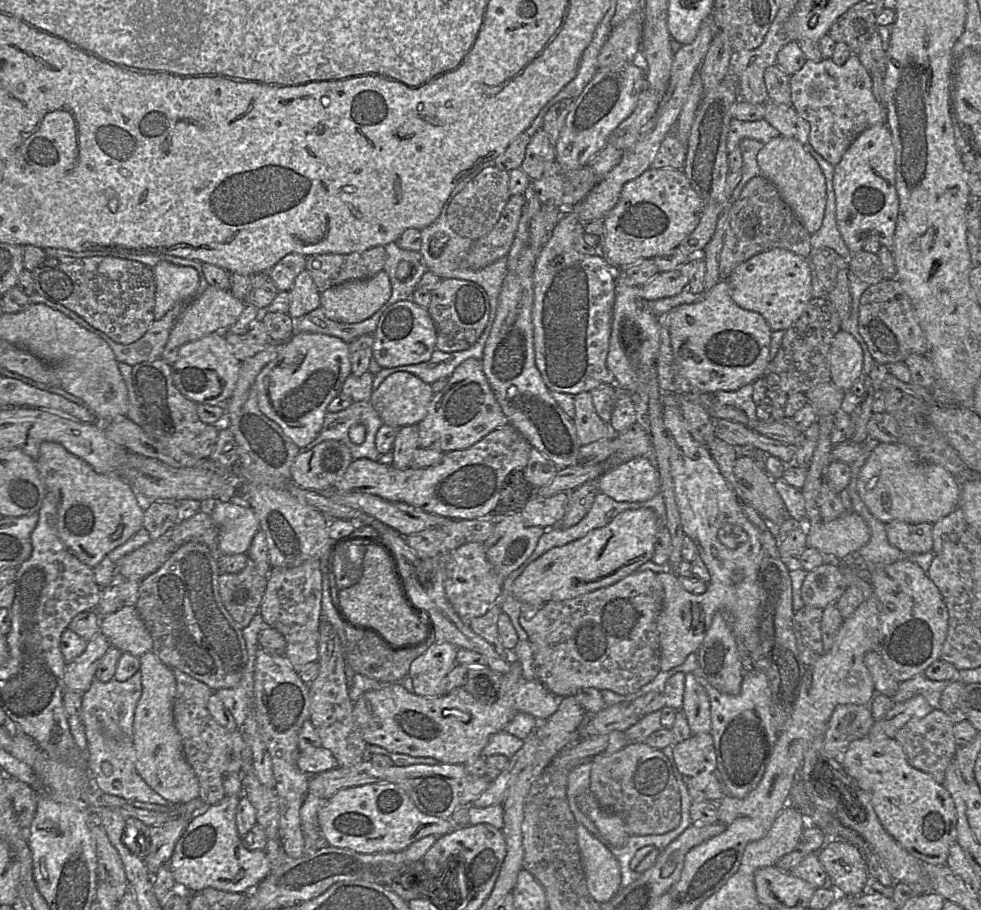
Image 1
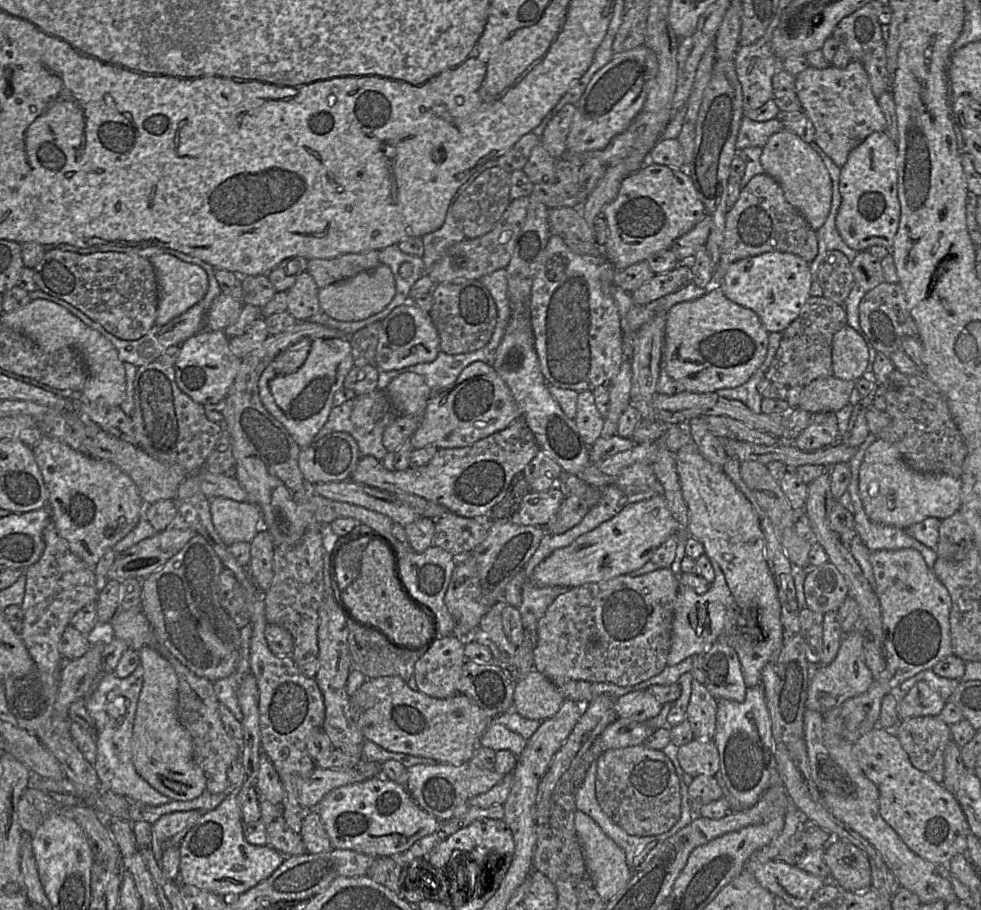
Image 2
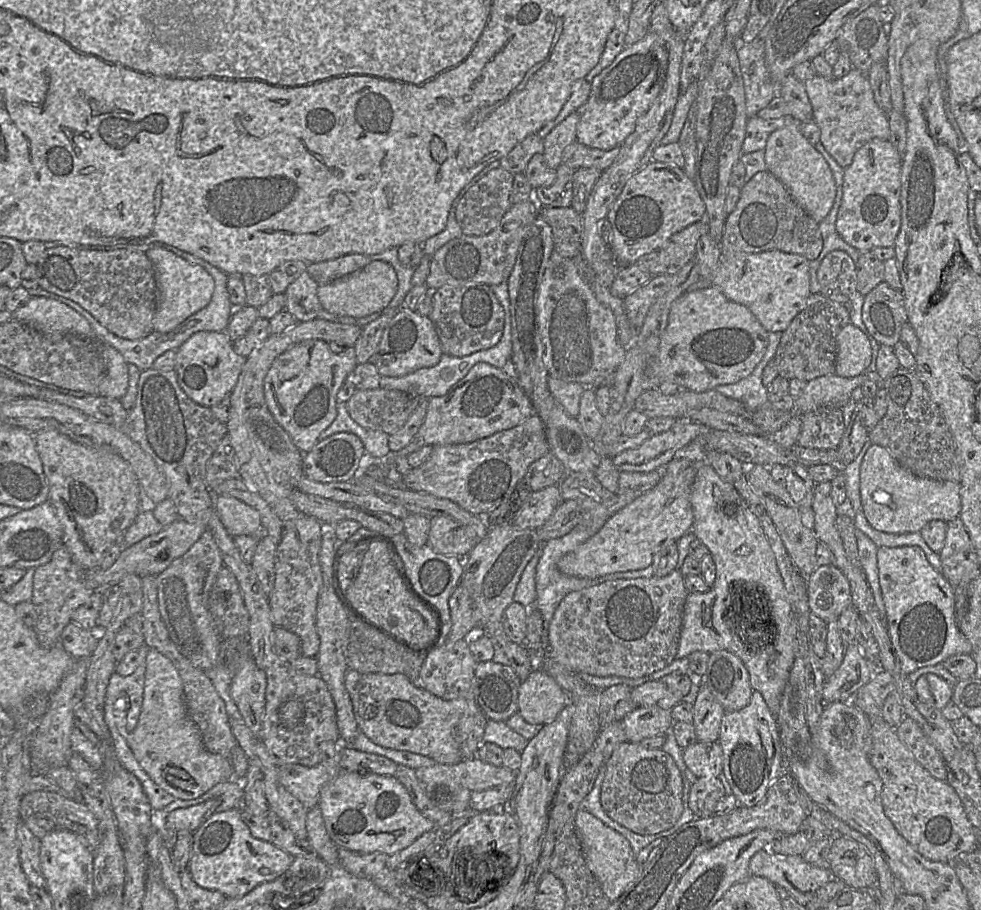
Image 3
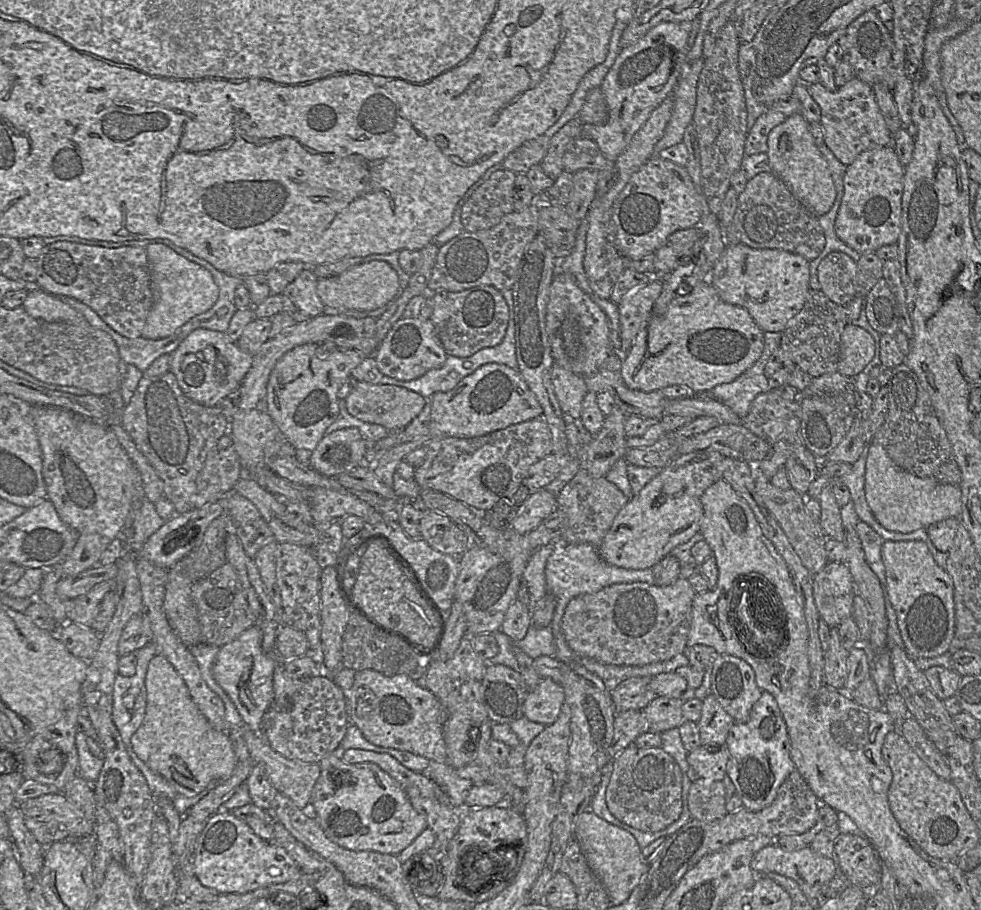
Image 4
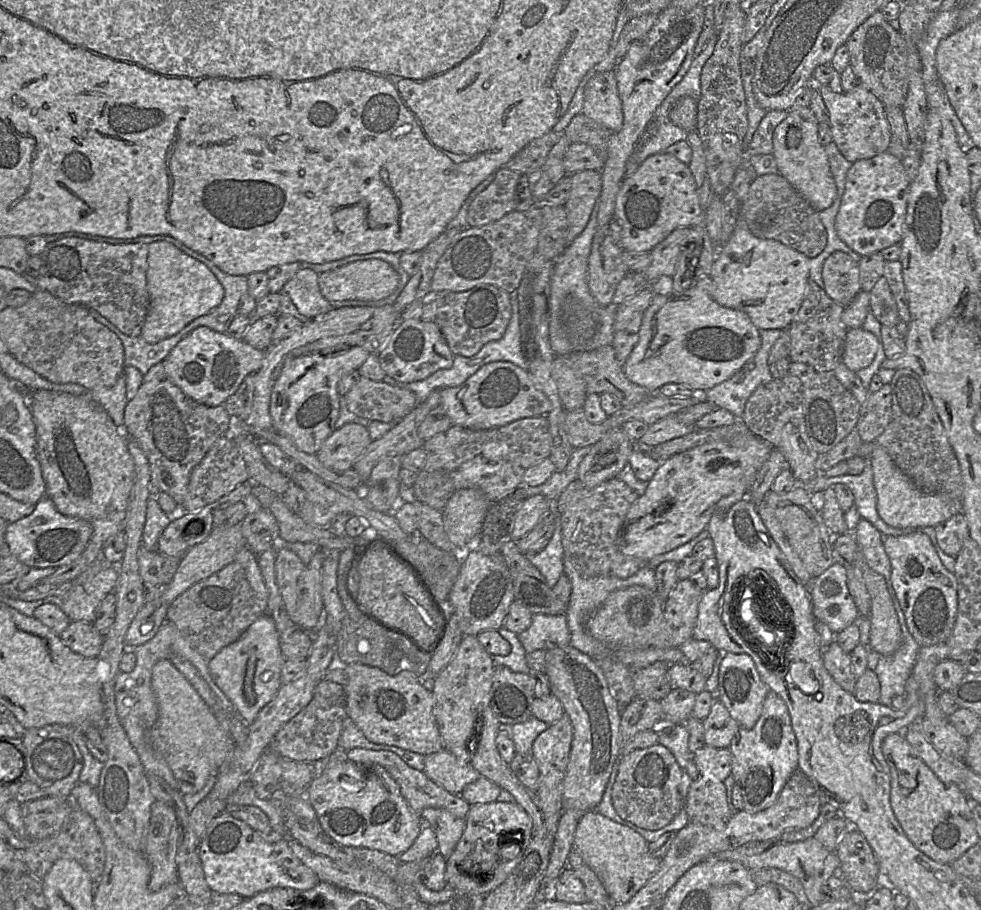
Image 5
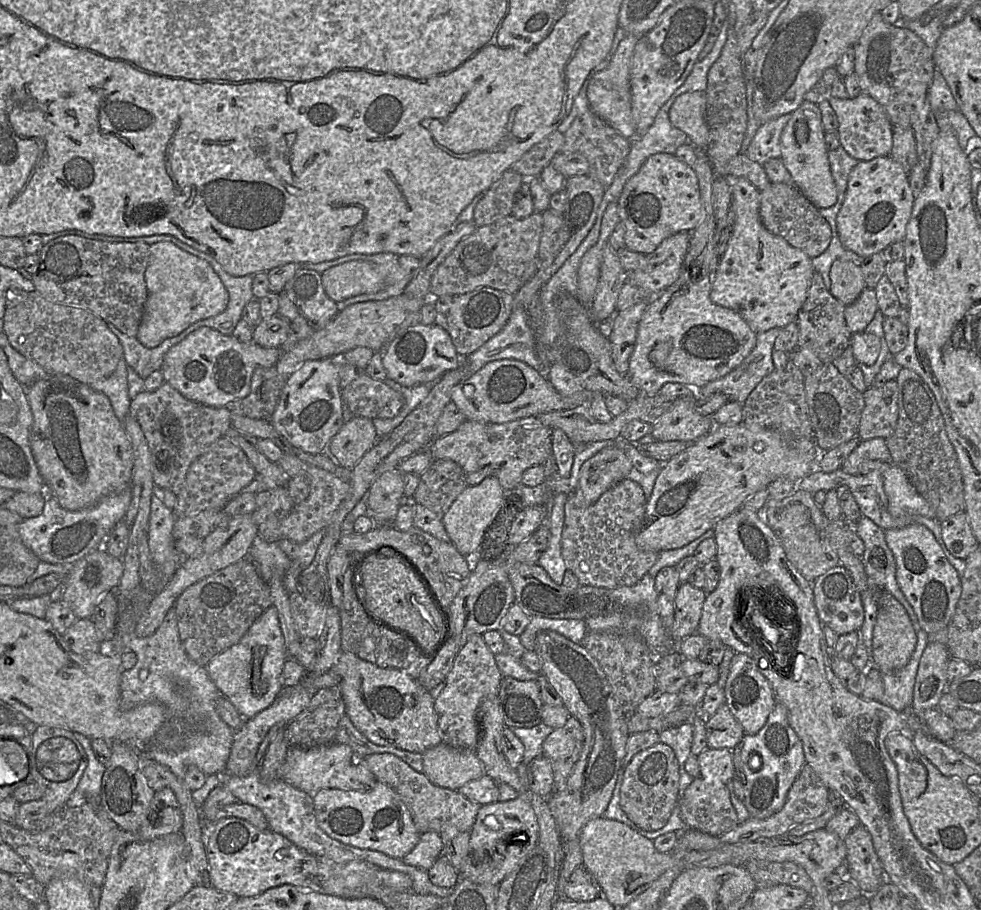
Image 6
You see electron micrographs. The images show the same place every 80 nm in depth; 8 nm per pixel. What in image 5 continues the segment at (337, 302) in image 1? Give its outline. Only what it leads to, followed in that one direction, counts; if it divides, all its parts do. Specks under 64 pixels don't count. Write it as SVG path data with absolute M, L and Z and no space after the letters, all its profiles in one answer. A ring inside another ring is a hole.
M368 259L351 262L333 270L319 274L321 294L330 303L358 300L378 301L390 296L399 284L399 275L393 266L381 259Z

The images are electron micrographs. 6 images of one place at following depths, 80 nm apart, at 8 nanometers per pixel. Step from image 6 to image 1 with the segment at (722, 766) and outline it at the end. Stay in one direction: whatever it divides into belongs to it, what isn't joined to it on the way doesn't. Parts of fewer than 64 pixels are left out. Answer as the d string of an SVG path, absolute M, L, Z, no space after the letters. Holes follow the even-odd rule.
M711 733L691 735L673 745L673 759L682 776L692 778L702 773L717 774L716 754Z

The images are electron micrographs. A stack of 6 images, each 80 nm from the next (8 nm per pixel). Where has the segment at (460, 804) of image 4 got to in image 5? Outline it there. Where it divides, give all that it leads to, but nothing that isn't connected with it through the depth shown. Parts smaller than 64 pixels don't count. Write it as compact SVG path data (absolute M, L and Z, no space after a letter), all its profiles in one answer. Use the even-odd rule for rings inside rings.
M446 749L425 756L425 775L449 793L461 795L463 788L480 776L470 763L459 761Z

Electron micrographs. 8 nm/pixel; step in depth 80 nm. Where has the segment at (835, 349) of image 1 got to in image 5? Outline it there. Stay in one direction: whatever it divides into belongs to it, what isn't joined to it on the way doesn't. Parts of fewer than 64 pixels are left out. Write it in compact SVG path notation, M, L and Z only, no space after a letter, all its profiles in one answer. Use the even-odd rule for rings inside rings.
M862 328L848 329L841 362L856 373L872 363L877 347L878 341L872 332Z

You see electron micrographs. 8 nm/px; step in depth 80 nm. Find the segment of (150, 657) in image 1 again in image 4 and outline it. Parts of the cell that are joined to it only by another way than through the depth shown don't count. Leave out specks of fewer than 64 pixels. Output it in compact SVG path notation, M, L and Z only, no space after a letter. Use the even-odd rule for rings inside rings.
M162 655L154 656L145 677L146 712L142 724L131 737L133 751L152 771L162 776L178 795L192 798L212 780L226 780L235 770L237 760L227 732L214 729L193 702L189 690L171 663Z

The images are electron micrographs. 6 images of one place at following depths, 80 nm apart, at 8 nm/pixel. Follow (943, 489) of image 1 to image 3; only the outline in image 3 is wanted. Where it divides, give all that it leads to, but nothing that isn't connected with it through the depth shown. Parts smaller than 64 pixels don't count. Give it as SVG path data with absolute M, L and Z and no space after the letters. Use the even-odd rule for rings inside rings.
M872 444L860 466L860 493L869 524L894 534L920 532L932 520L949 522L960 516L960 483L919 477L900 465L889 450Z

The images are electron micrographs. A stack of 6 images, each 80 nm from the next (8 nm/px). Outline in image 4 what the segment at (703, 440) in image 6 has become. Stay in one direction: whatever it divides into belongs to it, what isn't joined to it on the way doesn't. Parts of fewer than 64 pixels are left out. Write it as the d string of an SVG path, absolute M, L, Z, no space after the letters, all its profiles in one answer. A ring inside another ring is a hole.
M711 450L676 455L620 509L596 548L599 556L619 568L652 568L673 548L690 540L700 530L703 517L701 497L709 486L722 479L720 465L724 458Z

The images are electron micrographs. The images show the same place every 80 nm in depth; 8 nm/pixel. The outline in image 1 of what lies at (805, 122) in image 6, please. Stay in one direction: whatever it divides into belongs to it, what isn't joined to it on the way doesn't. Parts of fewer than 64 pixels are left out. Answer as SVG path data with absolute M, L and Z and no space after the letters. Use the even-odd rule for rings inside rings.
M780 134L763 146L756 159L761 175L775 185L805 229L815 233L822 225L826 206L826 180L816 159L797 139Z

